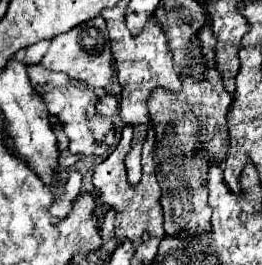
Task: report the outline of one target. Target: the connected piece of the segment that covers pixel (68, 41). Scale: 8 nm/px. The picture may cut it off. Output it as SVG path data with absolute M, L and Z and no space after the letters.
M103 16L73 28L71 32L65 32L61 36L57 36L47 54L43 56L41 64L47 70L55 70L55 72L63 72L69 76L69 80L75 82L83 82L91 88L107 88L107 84L113 78L113 56L109 52L109 34L105 28L105 20Z

